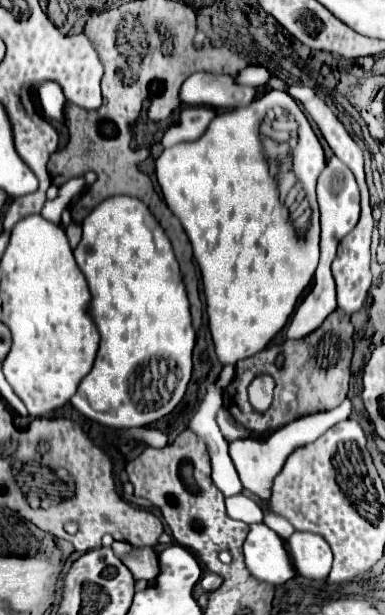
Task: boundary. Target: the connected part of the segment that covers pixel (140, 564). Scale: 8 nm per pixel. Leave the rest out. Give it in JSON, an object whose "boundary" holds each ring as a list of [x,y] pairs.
{"boundary":[[[143,547],[139,551],[133,551],[127,557],[121,557],[121,561],[131,569],[135,579],[151,581],[159,575],[159,563],[153,547]]]}

